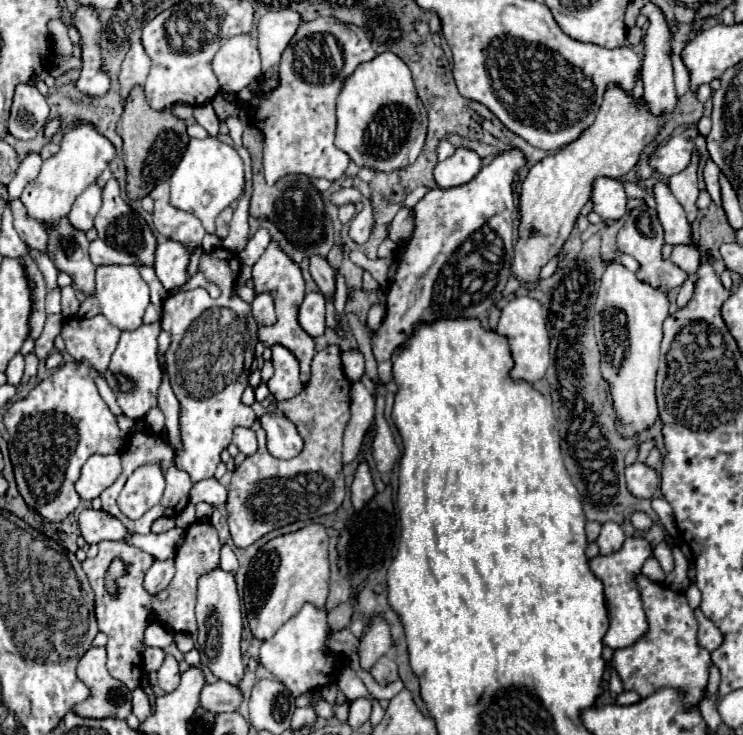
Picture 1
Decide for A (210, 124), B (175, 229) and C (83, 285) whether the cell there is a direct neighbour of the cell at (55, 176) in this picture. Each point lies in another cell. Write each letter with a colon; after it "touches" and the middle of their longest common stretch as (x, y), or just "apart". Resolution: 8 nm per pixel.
A: apart
B: apart
C: touches (56, 222)

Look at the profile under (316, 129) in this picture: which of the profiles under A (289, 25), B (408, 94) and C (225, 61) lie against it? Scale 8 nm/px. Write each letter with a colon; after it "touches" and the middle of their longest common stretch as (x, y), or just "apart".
A: touches (279, 62)
B: touches (335, 109)
C: touches (247, 85)

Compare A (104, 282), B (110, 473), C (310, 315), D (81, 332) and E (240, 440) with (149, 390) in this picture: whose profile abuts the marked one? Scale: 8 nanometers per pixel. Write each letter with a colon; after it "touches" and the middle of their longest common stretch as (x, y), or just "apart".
A: touches (133, 329)
B: apart
C: apart
D: touches (112, 353)
E: apart

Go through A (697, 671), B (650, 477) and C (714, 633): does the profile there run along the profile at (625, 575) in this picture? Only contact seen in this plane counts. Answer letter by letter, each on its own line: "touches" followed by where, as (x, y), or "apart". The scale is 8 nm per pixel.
A: touches (643, 611)
B: apart
C: apart

